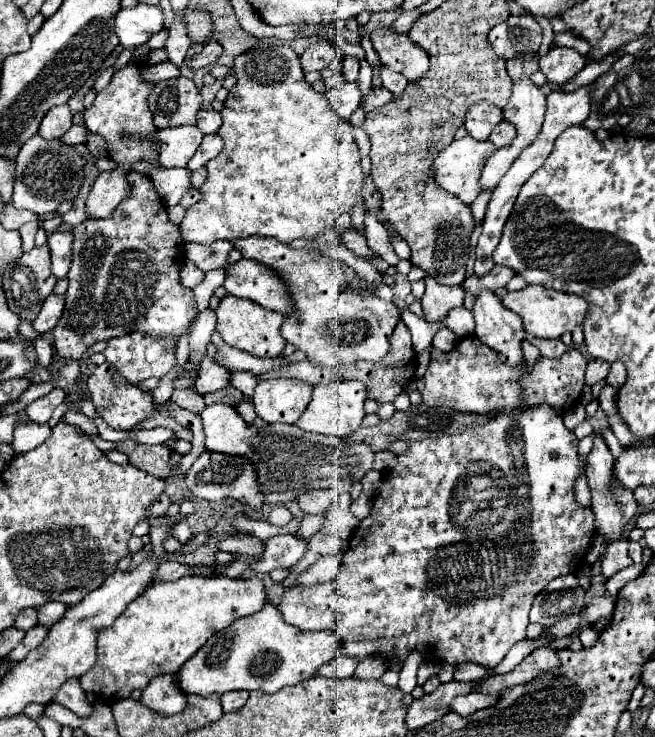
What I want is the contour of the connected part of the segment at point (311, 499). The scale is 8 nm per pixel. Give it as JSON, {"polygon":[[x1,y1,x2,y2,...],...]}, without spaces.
{"polygon":[[308,490,298,498,298,504,304,514,322,514,328,508,324,502,326,496,322,490]]}

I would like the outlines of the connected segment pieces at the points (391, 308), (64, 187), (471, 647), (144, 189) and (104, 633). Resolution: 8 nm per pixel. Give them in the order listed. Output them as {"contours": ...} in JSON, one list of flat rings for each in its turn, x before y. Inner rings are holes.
{"contours":[[[266,236,238,238,234,240,234,248,240,250,244,258,272,266,284,280,288,280,288,288,296,300,296,316,284,320,282,336,288,344,306,352,308,360,324,366,338,366,358,360,378,362,390,352,392,332,400,320,396,304,380,300,362,288,354,290,346,282,346,276,340,270,342,266,330,256,320,258,304,250,294,250,288,244,280,244,276,238]],[[38,134,32,136,18,152,16,158,16,184,14,184,14,204,18,208,32,210,36,214,54,212,62,200,74,200,80,192,84,174,84,160,72,150,72,146,60,140,44,140]],[[540,406,540,408,528,408,528,412,504,412,504,416,494,416,490,422,482,426,468,426,460,434,448,434,440,438,426,438,426,440,410,440,404,454,396,456,398,464,388,470,382,478,382,488,378,496,374,498,372,512,366,516,348,548,348,552,342,556,340,572,334,580,314,586,294,586,282,594,282,600,278,604,278,610,282,618,300,628,300,630,332,630,336,632,344,642,344,654,348,656,372,656,382,654,386,658,406,658,410,650,426,652,426,650,442,650,442,660,450,664,462,664,462,662,476,662,488,668,496,668,496,664,508,654,508,650,526,638,526,626,528,626,528,612,532,606,532,600,538,592,542,592,550,580,564,576,564,574,576,574,578,568,584,566,586,548,594,538,594,512,592,508,584,508,576,502,574,496,574,484,580,478,584,470,584,458,578,454,578,438,574,432,570,432,562,416,556,416,552,408],[520,508,528,510,528,520,522,520]],[[132,174,132,196,118,204,116,212,104,220,86,220,72,230,72,264,68,270,66,308,58,326,52,330,54,348,64,358,82,358,82,354,98,340,124,336,130,332,146,332,152,338,182,338,194,320,198,308,190,288,180,284,180,268,186,260,184,240,176,224,168,220,166,204,156,194,152,180]],[[184,576,174,582,154,582,128,604,112,626,98,632,98,660,80,678,80,684,86,692,102,698,128,698,132,690,144,690,152,676,178,672,214,632,226,628,240,616,258,612,264,600,264,584,260,578]]]}

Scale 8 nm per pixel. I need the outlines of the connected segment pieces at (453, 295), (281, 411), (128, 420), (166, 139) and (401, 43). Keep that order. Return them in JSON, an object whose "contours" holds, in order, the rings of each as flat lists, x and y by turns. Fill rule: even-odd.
{"contours":[[[428,276,424,278,424,282,426,282,426,292,422,296,424,318,430,324,438,324,438,330,446,328,448,312,464,306,464,290,462,286,436,284,436,280,428,280]],[[272,378,258,382,252,402,256,414,266,422,294,424,308,406,310,398,312,386,306,382,296,378]],[[104,362,100,364,94,374,88,378,88,392,96,406,96,414,112,428,112,430,132,430,146,418,154,416,158,412,158,406,154,404,154,398,150,392,138,390,138,388,118,388,112,384,112,372,114,368]],[[196,126,158,130,156,136,160,140,160,164,164,168,184,168,204,138]],[[376,26,370,34,372,46,376,48,384,66,394,72,404,74,408,80,418,80,430,68,430,58,422,48,408,38,408,34,400,34,390,26]]]}

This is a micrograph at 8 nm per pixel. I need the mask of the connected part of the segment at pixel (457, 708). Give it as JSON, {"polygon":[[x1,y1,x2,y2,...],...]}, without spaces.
{"polygon":[[470,692,470,694,458,696,458,698,450,704,450,708,452,708,452,712,458,712,460,716,468,716,468,714,480,710,480,708,492,706,496,700,498,700,498,694,494,694,494,696,482,696,482,694,478,694,478,692]]}

